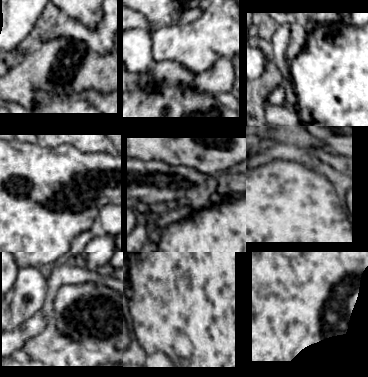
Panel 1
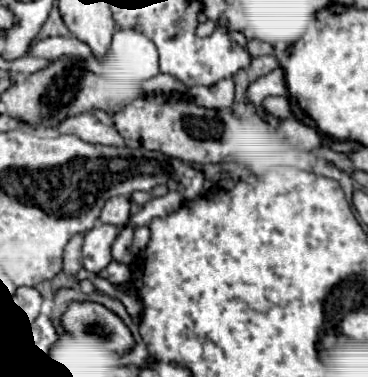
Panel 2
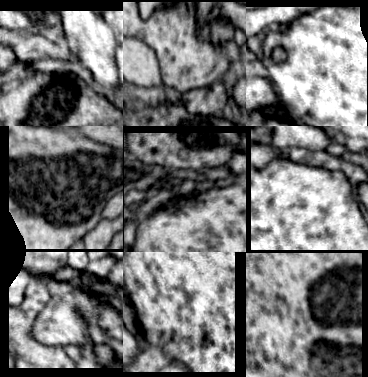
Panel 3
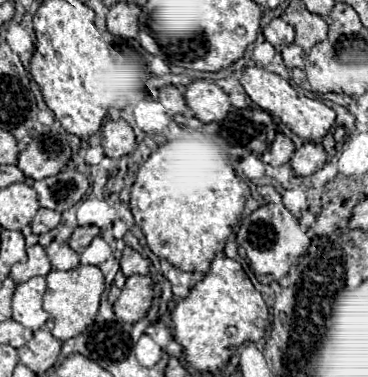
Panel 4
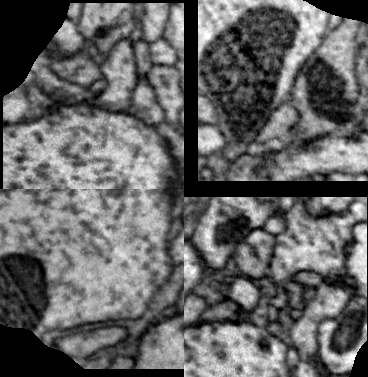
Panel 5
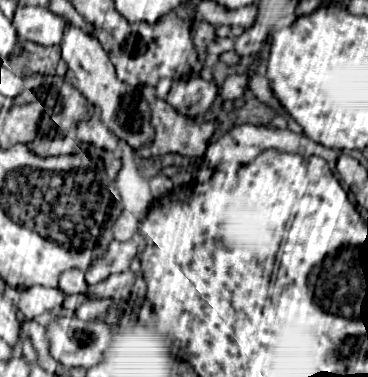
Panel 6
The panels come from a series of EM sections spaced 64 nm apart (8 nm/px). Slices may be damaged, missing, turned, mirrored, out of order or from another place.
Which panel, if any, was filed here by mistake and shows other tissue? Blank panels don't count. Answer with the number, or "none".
4

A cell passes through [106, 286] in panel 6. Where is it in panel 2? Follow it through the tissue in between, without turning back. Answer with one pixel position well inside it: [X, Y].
[121, 252]

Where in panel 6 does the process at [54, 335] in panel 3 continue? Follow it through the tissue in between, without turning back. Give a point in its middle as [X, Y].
[73, 342]

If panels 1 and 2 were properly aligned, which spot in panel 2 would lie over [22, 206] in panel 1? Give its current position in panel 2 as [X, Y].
[22, 202]

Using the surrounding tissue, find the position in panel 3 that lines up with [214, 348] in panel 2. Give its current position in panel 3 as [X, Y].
[208, 337]

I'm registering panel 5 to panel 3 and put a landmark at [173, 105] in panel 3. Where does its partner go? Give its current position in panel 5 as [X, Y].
[270, 222]

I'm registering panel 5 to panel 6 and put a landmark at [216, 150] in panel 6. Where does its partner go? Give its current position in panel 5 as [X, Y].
[191, 247]

